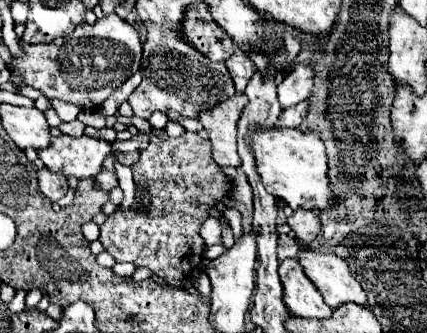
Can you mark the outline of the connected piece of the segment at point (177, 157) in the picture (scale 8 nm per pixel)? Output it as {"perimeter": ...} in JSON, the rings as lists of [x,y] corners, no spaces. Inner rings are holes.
{"perimeter":[[[185,132],[179,138],[159,138],[151,134],[149,146],[141,152],[139,162],[133,164],[131,170],[137,186],[151,188],[151,210],[135,212],[133,206],[129,212],[121,212],[121,208],[113,212],[101,226],[101,244],[109,254],[115,256],[117,262],[133,262],[135,266],[145,266],[159,278],[189,278],[189,274],[199,266],[205,252],[205,242],[199,236],[199,228],[209,218],[209,210],[215,208],[215,204],[223,202],[223,196],[231,190],[227,176],[223,176],[221,168],[211,160],[211,142],[201,138],[197,132]]]}

